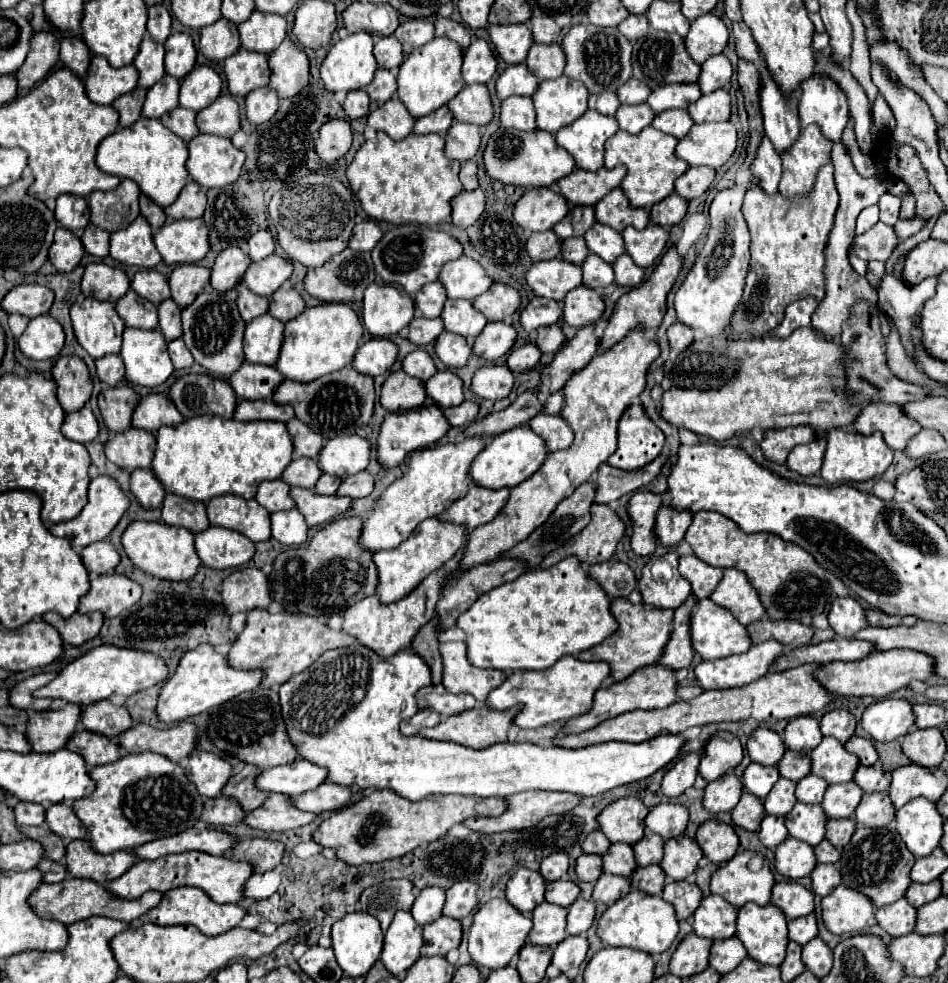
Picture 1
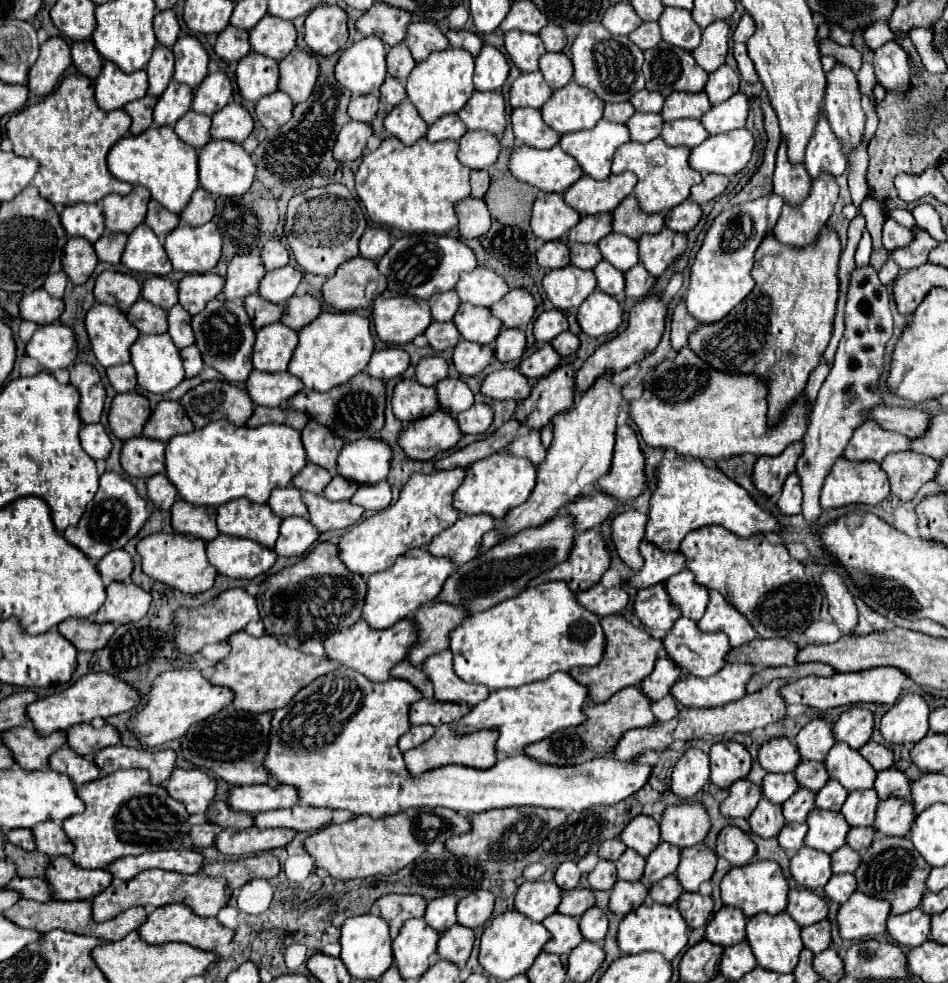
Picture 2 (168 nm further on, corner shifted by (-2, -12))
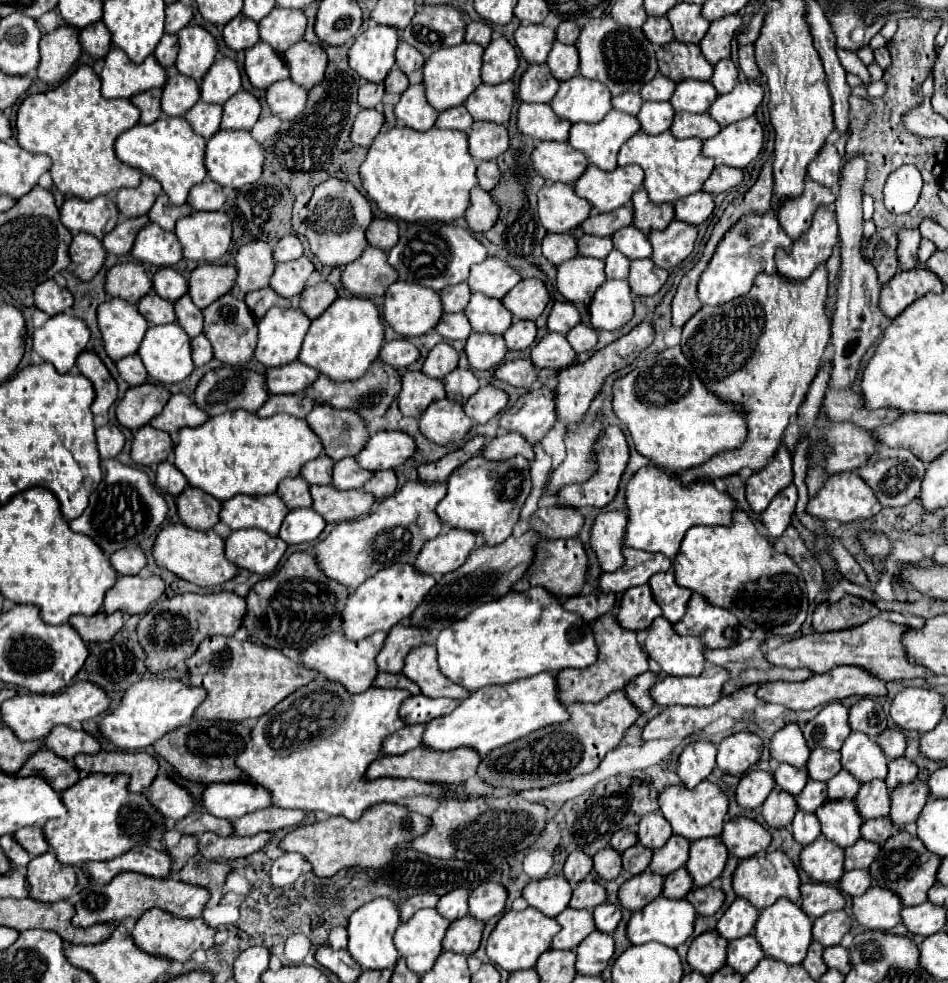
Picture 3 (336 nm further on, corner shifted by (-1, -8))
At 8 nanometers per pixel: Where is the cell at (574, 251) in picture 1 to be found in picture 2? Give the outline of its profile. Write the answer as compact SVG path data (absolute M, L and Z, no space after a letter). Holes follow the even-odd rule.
M570 244L570 258L574 266L592 270L602 260L602 252L596 244Z

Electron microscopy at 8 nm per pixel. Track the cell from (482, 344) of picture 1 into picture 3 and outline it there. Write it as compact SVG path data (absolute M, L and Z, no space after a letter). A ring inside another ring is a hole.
M517 320L511 324L511 328L503 334L505 344L509 350L525 350L533 344L537 336L537 328L535 322L531 320Z

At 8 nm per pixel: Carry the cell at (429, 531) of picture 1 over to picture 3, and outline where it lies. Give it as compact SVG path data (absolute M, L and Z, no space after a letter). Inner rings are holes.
M395 562L375 574L371 580L365 580L347 600L343 610L343 632L349 640L363 640L377 630L389 632L397 622L405 620L415 612L415 608L423 602L427 592L435 586L433 576L423 576L423 572L415 572L413 564Z

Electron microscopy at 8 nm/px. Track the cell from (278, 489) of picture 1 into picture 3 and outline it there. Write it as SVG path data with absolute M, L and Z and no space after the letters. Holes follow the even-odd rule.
M301 476L283 480L283 484L279 484L279 488L277 488L277 496L285 502L285 506L287 506L289 510L311 506L309 484L307 484Z

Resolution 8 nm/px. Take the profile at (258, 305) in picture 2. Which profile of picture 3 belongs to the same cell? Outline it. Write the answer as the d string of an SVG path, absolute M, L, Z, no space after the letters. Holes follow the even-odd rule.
M267 286L267 288L261 288L261 290L249 292L249 294L245 296L245 304L249 306L249 310L253 312L255 318L263 318L263 316L267 314L267 310L273 308L273 306L291 308L291 298L283 298L283 296L275 294L275 292Z

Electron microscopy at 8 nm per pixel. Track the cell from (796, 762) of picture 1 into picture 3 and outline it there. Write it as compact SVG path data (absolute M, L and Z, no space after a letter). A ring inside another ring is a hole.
M815 748L807 762L807 774L811 780L827 782L831 776L835 776L841 770L839 764L839 752L827 750L827 748Z

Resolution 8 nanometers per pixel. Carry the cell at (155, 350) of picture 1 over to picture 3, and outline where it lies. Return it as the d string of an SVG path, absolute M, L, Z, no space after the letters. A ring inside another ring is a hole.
M177 322L149 326L139 348L149 380L157 384L175 384L185 380L193 372L189 342L189 336Z

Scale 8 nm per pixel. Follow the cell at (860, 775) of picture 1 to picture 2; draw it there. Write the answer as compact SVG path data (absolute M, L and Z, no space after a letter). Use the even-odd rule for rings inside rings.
M888 768L882 770L876 778L874 784L880 800L886 800L890 796L898 796L898 798L910 798L910 780L904 772L900 772L898 768Z

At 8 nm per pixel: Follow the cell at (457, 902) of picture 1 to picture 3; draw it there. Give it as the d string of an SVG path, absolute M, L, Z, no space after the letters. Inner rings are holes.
M485 882L477 886L469 896L469 914L481 922L487 922L489 918L501 914L505 906L507 892L501 884Z

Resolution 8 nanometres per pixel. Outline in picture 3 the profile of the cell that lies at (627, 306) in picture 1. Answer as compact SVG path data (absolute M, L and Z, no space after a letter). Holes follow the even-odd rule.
M639 322L629 334L621 336L619 340L607 344L605 348L597 350L591 358L587 358L585 362L577 362L577 364L571 364L567 368L561 370L561 378L559 378L559 384L557 384L557 396L555 396L555 402L557 402L557 416L559 420L567 422L567 424L577 424L581 422L581 418L587 414L589 410L589 404L591 400L595 398L595 394L601 390L605 378L613 372L619 372L623 370L623 360L625 358L631 358L631 356L637 356L639 352L643 352L647 346L651 346L655 338L655 328L651 322Z

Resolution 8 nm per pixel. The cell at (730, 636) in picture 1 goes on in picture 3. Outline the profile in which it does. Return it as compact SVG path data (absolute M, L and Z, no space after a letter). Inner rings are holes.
M663 616L655 618L649 628L645 652L669 676L699 676L707 664L703 640L699 636L679 636Z

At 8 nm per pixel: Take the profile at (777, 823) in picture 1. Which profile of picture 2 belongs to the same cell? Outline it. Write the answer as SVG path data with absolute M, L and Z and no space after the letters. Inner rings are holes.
M786 824L786 828L778 834L778 842L786 852L798 852L804 846L804 836L808 832L808 824Z

